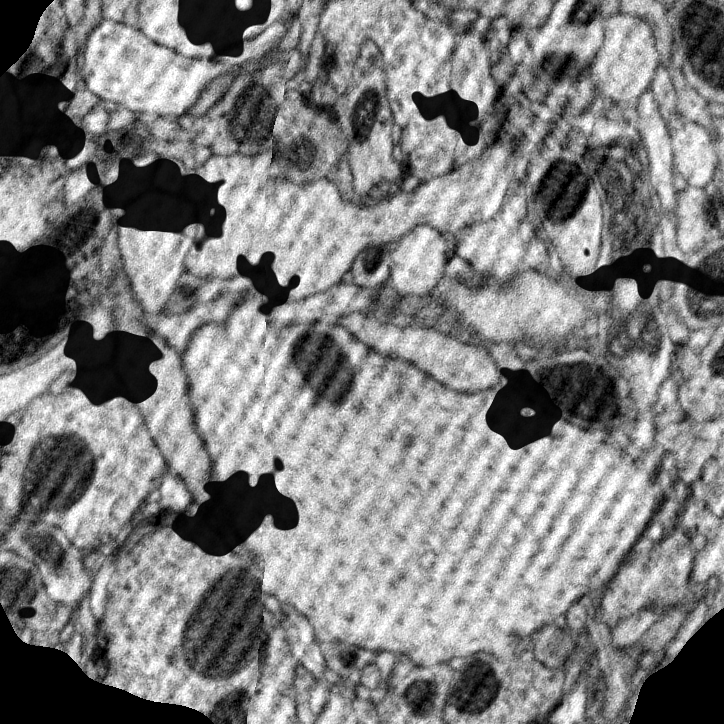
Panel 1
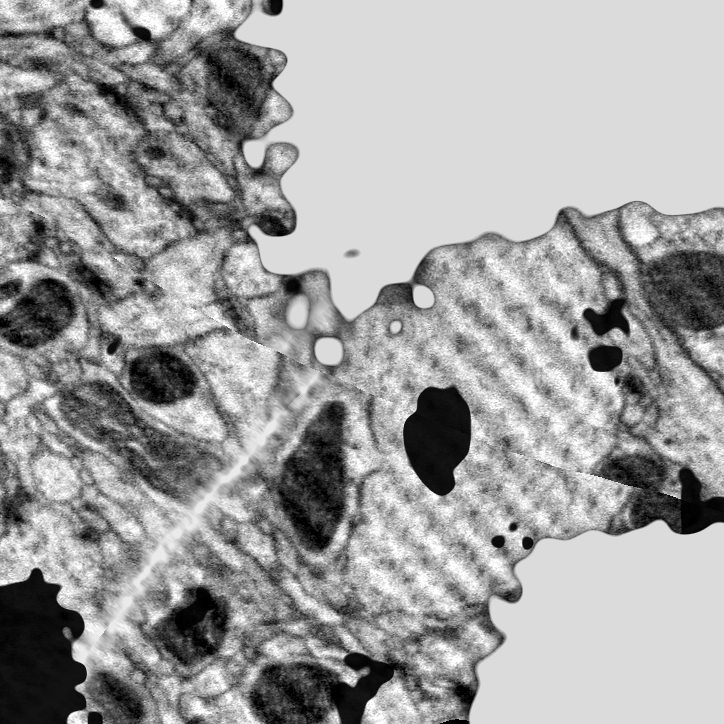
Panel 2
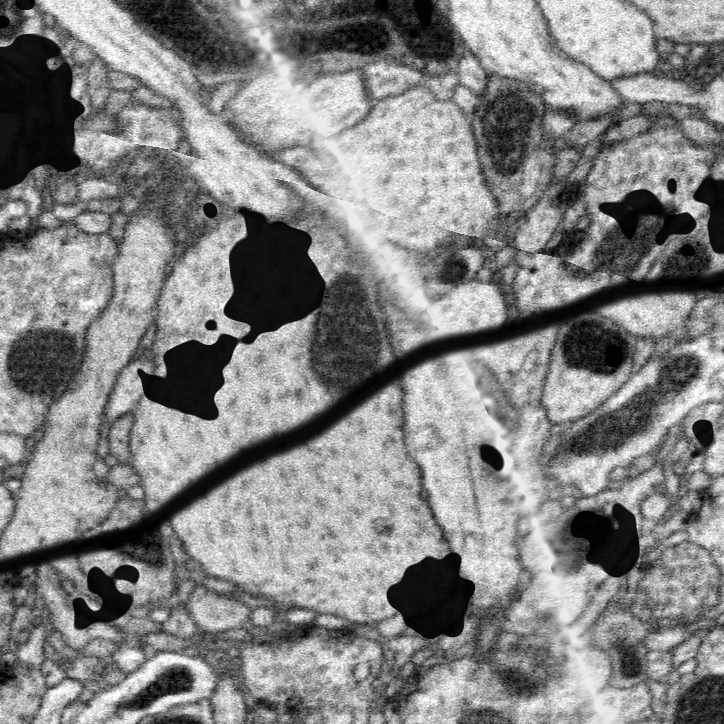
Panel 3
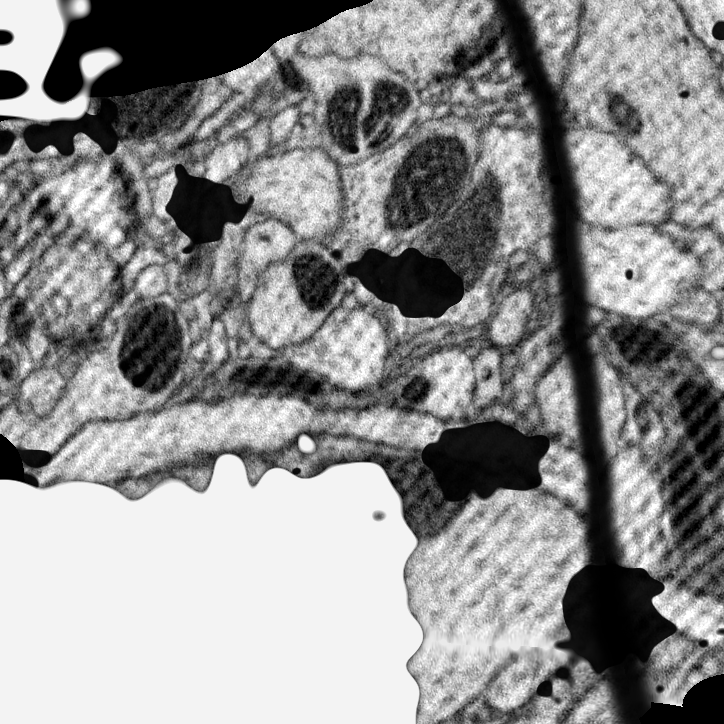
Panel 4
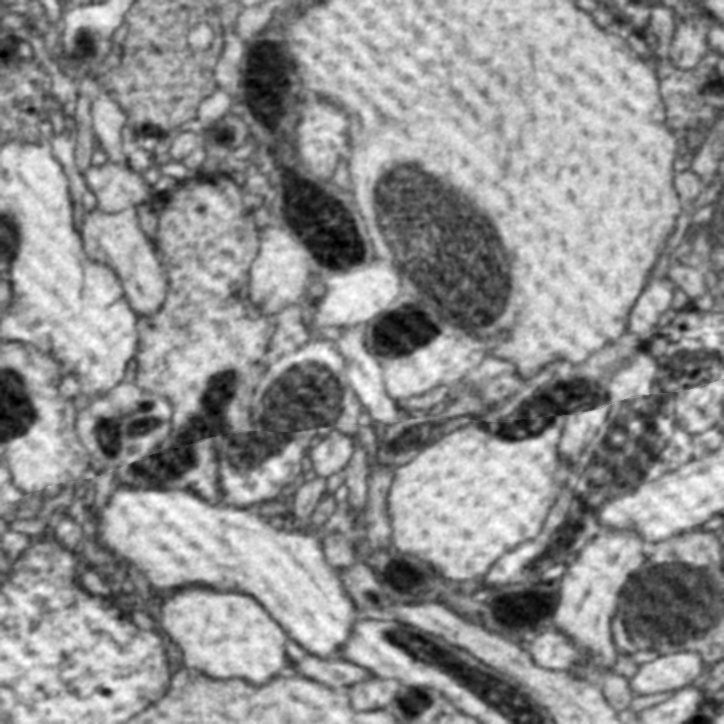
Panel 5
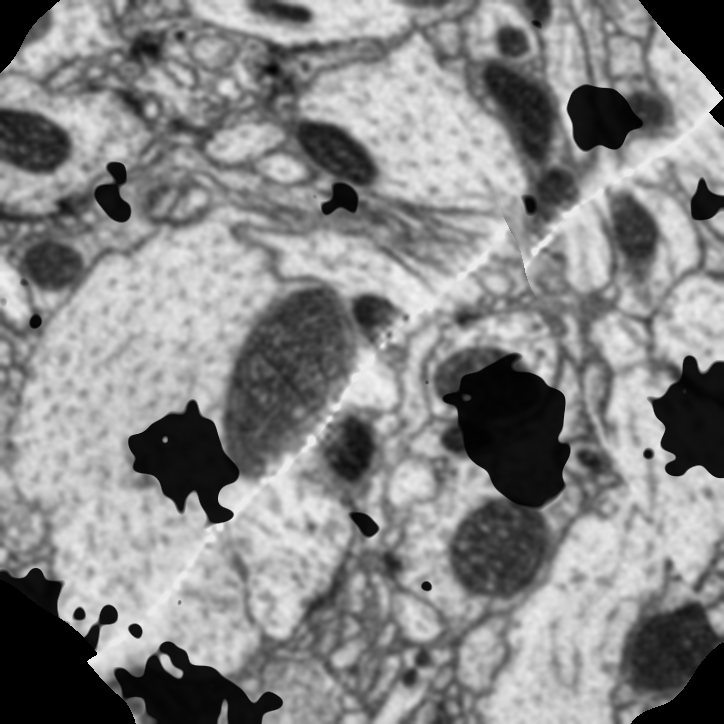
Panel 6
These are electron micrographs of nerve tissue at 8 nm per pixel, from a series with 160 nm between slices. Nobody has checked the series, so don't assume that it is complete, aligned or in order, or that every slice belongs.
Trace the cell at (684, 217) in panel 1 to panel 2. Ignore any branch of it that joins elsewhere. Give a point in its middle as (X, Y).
(130, 530)

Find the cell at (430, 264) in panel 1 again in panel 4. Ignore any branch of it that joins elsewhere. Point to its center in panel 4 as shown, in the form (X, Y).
(440, 384)

